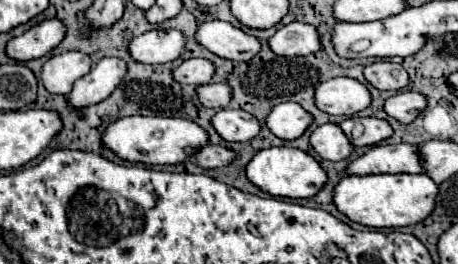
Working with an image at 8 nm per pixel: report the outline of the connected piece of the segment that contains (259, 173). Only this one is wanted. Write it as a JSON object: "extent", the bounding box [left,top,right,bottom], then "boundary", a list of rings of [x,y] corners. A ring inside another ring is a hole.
{"extent":[247,148,327,198],"boundary":[[[299,148],[259,150],[247,164],[247,178],[271,196],[283,198],[311,198],[327,184],[327,172],[321,168],[321,164],[311,154]]]}

